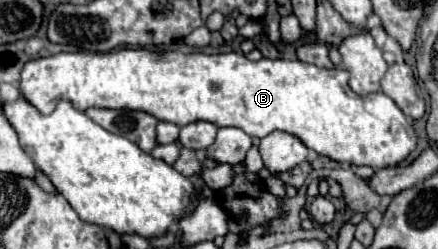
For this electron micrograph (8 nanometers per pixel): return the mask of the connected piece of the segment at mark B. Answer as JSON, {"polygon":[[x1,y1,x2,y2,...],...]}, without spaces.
{"polygon":[[123,47,123,49,115,49,109,53,93,53,93,51,77,51,77,53,59,53,59,55,51,55,51,57,43,57,43,59,31,59,21,73,21,95,25,97,25,101,29,101,39,113,49,115,55,105,59,101,69,101,73,103,75,109,85,111,89,107,99,107,99,109,135,109,135,111,145,111,149,115,153,115,159,121,169,121,175,123,179,127,191,123,191,121,211,121,217,127,239,127,243,129,247,135,251,137,265,137,271,131,285,131,295,135,307,149,317,151,319,155,325,155,337,163,349,163,349,165,369,165,373,169,381,169,381,167,393,167,401,161,405,161,409,157,409,153,417,147,417,135,413,129,413,121,397,107,397,103,387,97,385,93,377,91,377,93,369,93,369,95,357,95,351,91,349,87,349,73,345,69,319,69,315,65,303,63,299,59,259,59,259,61,249,61,243,53,221,53,221,55,207,55,207,53,189,53,183,55,179,51,167,51,167,53,151,53,145,49,133,49,133,47]]}

